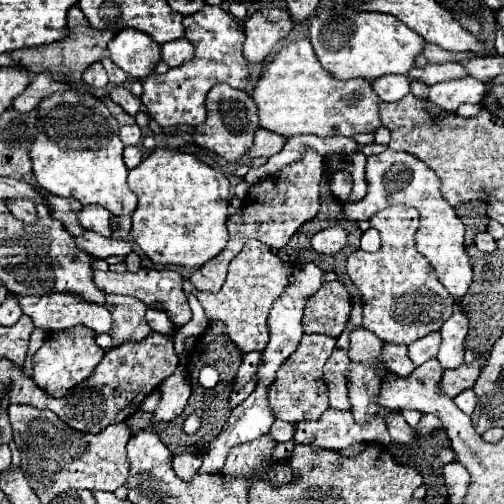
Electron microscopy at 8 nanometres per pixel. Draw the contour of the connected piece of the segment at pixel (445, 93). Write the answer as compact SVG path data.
M463 78L463 80L449 80L433 84L429 90L429 100L437 104L443 110L455 112L459 104L471 102L471 104L483 104L485 100L485 84L475 78Z

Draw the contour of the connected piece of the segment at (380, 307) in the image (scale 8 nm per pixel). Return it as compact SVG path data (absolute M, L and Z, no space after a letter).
M391 206L369 220L381 234L381 250L369 254L357 250L347 260L347 272L363 296L363 326L389 344L413 344L439 330L453 314L455 300L439 282L431 262L415 248L419 212L415 208Z

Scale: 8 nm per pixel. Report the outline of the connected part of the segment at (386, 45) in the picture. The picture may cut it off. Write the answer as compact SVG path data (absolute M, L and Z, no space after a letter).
M347 6L319 10L309 22L309 32L319 62L339 80L375 80L385 74L409 74L409 70L415 68L415 58L421 56L425 48L425 40L395 16L383 12L357 12Z

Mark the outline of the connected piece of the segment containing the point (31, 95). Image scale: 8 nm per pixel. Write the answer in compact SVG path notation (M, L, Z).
M41 72L41 74L35 74L31 76L31 82L27 84L27 88L23 90L23 94L19 94L15 100L13 100L13 108L19 110L19 112L29 112L33 110L43 98L55 94L55 92L63 92L63 90L69 90L69 88L75 88L75 86L69 86L69 84L63 84L63 82L55 82L51 78L51 74L47 72Z

